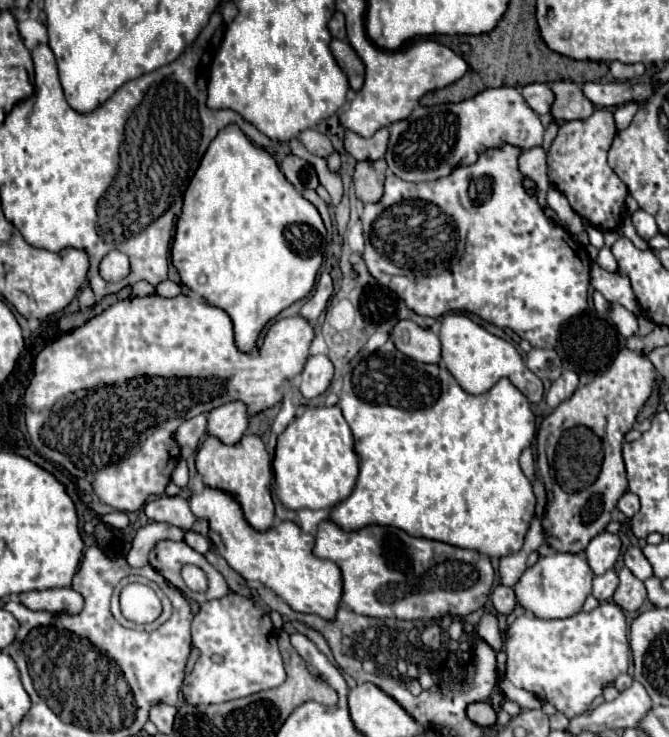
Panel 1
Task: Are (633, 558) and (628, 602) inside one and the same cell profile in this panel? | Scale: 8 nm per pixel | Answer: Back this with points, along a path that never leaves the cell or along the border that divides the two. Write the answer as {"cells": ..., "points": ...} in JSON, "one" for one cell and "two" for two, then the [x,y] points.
{"cells":"two","points":[[622,565],[628,567],[638,579],[644,582]]}

